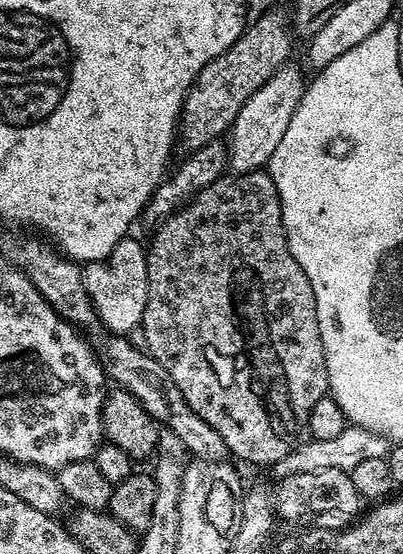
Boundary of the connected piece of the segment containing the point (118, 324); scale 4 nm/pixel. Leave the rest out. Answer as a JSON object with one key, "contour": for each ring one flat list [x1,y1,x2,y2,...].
{"contour":[[127,236,111,248,111,252,103,260,90,262,84,267,85,275,85,292,89,297,89,302,97,314,98,323,103,327,106,326,108,333,113,336,129,336,132,330,136,331,143,320,143,312,147,308,147,264,149,255,146,247,141,247,141,242,134,236]]}

